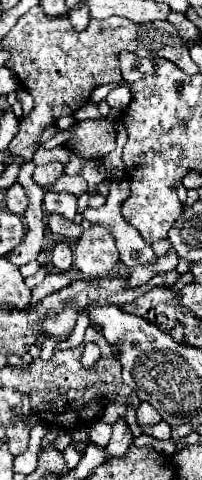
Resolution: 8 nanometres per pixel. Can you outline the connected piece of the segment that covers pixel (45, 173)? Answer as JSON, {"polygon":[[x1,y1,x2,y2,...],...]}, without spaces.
{"polygon":[[48,163,44,167,36,167,34,171,34,183,40,185,44,189,44,193,48,191,48,187,52,187,52,183,64,175,64,165,62,163]]}

